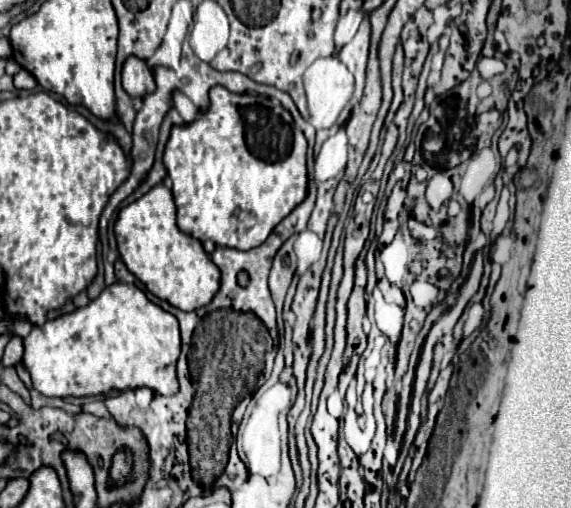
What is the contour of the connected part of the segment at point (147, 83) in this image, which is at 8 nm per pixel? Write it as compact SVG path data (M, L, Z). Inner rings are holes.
M128 56L122 66L122 86L130 96L144 96L156 90L154 74L148 68L146 60Z

